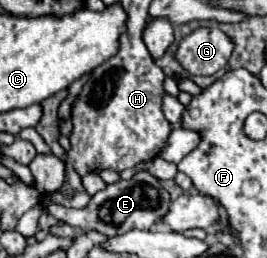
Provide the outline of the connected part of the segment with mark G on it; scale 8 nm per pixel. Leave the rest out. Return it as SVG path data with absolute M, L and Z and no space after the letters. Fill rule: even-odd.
M200 28L186 36L176 52L178 62L192 76L210 76L226 66L232 40L218 28Z

